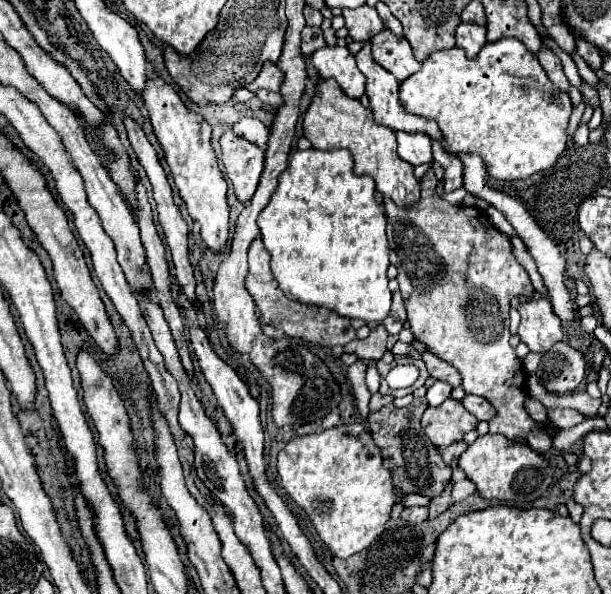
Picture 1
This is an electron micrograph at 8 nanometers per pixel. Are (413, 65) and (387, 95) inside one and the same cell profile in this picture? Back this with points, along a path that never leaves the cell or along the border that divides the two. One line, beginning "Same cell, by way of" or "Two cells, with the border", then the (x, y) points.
Two cells, with the border (370, 42), (373, 60), (375, 60), (375, 62), (377, 62), (379, 66), (385, 68), (387, 72), (393, 74), (393, 76), (400, 83)

